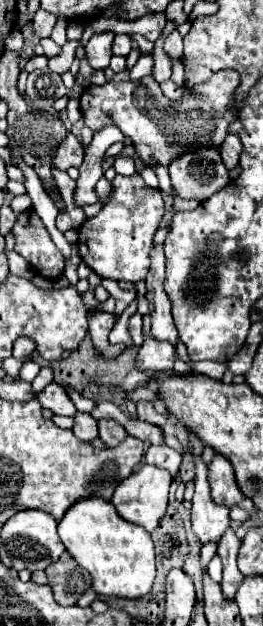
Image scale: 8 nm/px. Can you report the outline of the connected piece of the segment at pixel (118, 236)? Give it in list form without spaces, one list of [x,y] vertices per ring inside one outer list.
[[[115,175],[111,201],[101,207],[95,217],[85,219],[79,227],[79,255],[99,275],[115,281],[143,281],[149,271],[149,249],[159,229],[165,203],[159,189],[147,187],[141,175]]]

